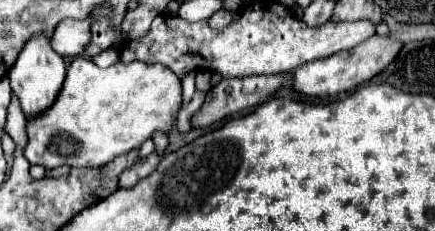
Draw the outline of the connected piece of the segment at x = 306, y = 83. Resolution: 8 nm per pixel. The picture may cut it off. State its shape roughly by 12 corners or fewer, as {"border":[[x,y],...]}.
{"border":[[375,34],[297,68],[295,90],[327,96],[385,70],[401,42]]}

